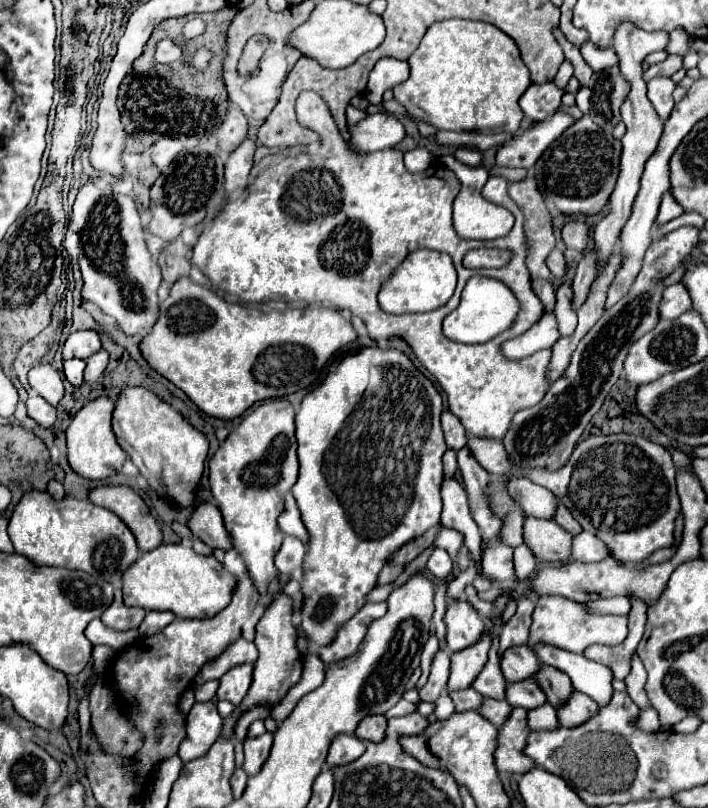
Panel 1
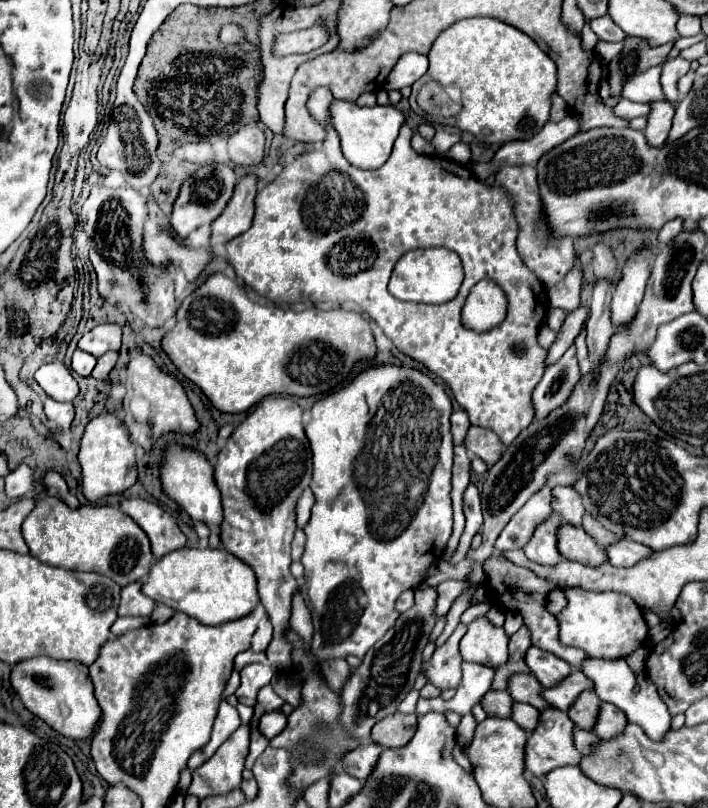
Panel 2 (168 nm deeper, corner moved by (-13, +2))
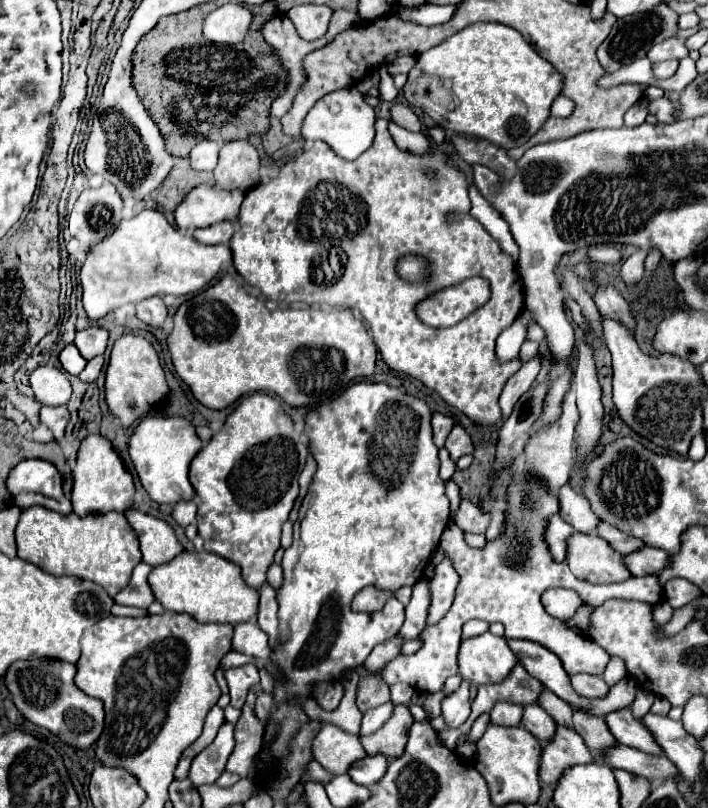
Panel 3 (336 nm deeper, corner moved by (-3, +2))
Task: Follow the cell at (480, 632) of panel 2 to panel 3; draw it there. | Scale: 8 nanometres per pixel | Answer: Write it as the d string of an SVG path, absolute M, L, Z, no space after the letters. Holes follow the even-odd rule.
M490 632L476 638L468 638L460 644L460 674L466 682L474 686L502 682L502 678L506 678L516 664L518 658L508 648L506 640Z

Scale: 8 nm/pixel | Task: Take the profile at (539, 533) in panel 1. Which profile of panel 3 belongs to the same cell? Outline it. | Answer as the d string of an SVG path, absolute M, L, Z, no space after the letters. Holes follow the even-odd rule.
M576 532L570 540L568 540L568 566L570 570L586 582L592 584L610 584L610 582L624 582L628 580L632 574L628 570L628 566L624 564L624 556L618 554L604 538L600 538L598 534L582 534Z

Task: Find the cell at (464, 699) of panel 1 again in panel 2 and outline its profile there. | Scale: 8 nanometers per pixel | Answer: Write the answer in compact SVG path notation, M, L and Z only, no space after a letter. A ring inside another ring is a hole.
M490 690L484 694L484 698L480 700L480 706L484 708L484 712L488 716L500 716L500 718L508 718L510 716L510 706L512 706L512 698L506 690Z

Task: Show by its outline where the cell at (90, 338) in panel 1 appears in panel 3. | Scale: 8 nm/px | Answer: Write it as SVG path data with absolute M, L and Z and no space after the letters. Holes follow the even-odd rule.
M90 326L86 330L80 330L76 332L76 338L74 338L74 344L76 348L80 350L80 354L90 360L94 356L100 356L104 354L106 350L106 344L108 344L108 332L100 326Z

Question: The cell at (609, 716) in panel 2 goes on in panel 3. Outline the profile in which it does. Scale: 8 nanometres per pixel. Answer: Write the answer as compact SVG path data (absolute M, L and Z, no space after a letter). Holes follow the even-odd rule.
M622 708L622 710L616 710L614 714L608 714L606 718L606 724L610 728L610 732L614 734L614 738L624 744L624 746L632 746L632 748L638 748L642 752L648 752L648 754L664 754L662 748L656 744L652 732L632 716L630 708Z

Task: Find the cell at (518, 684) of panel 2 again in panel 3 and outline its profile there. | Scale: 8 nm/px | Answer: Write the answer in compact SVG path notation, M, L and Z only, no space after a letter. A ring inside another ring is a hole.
M548 690L546 694L542 694L540 706L542 706L544 710L548 710L548 714L550 714L558 724L562 724L562 726L572 726L572 714L574 714L572 706L570 706L568 702L564 702L562 698L558 698L556 694L552 694L550 690Z

